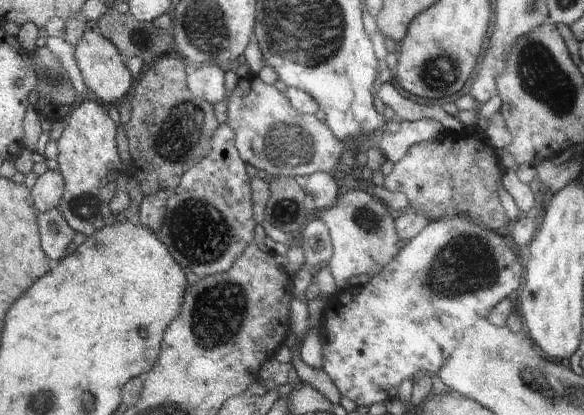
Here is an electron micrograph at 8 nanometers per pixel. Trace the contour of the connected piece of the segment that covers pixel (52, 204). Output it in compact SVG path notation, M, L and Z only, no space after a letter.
M47 169L46 172L34 177L35 185L31 188L34 204L38 204L40 212L50 208L58 208L64 192L64 179L59 169Z

